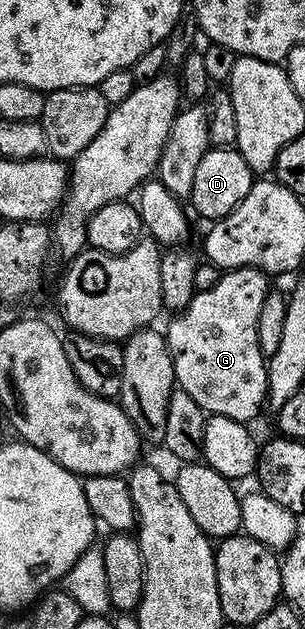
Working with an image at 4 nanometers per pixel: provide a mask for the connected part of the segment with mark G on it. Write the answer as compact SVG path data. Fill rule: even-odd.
M237 267L233 271L225 271L217 284L212 285L211 289L207 289L206 291L198 291L192 301L190 301L182 311L178 311L172 316L173 320L170 321L169 328L164 328L163 332L166 345L169 346L171 361L174 362L176 386L189 394L193 400L199 401L199 405L209 415L231 417L235 421L248 424L250 422L249 419L255 418L256 415L260 413L261 406L263 408L266 406L269 397L269 364L267 357L261 352L257 326L259 325L259 309L263 309L263 301L267 298L271 290L271 284L269 283L271 283L270 276L259 270L258 267Z

